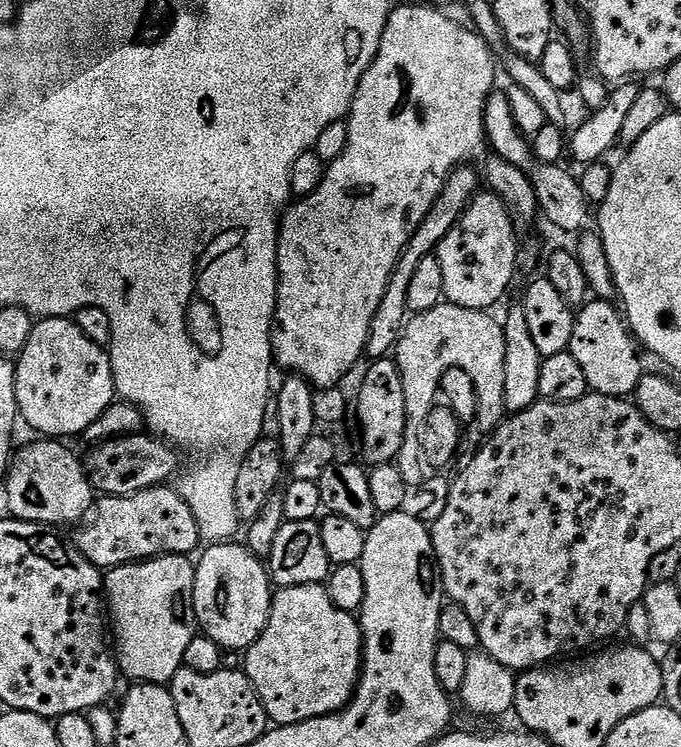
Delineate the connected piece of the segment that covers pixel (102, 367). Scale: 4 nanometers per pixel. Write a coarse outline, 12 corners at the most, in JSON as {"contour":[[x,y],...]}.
{"contour":[[40,318],[16,365],[19,419],[79,437],[117,399],[111,355]]}

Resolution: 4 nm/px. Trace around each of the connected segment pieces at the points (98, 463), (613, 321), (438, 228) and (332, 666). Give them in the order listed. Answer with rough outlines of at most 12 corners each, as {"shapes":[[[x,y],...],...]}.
{"shapes":[[[120,436],[91,449],[97,493],[133,496],[167,483],[176,450],[159,437]],[[589,299],[572,353],[593,393],[628,398],[641,349],[621,309]],[[472,166],[455,168],[396,263],[370,326],[367,355],[384,358],[410,319],[406,290],[422,258],[477,195]],[[280,588],[243,671],[273,725],[339,713],[362,671],[357,617]]]}

